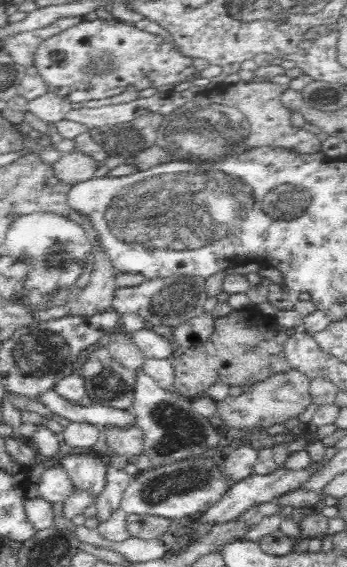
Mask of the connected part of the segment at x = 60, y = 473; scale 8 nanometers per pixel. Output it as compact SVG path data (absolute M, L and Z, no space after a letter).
M48 463L39 483L39 497L47 502L63 503L75 490L69 475L56 463Z

